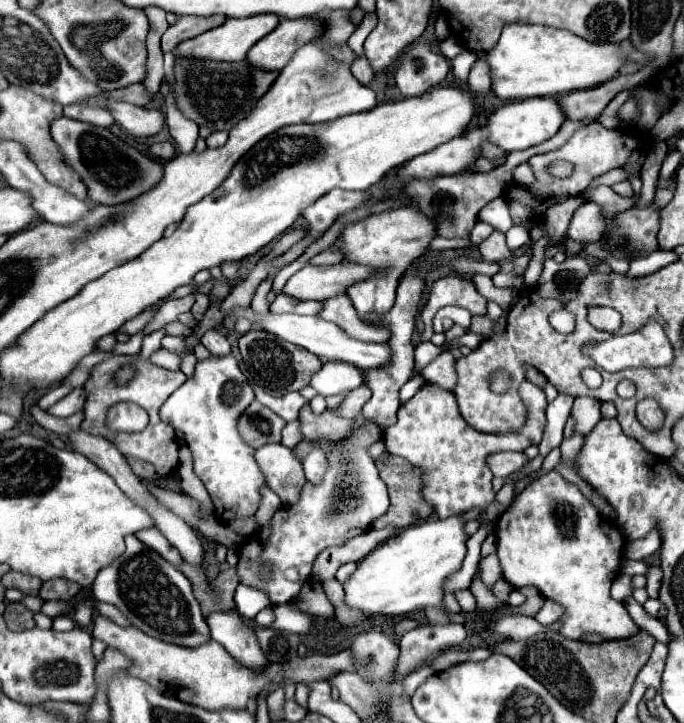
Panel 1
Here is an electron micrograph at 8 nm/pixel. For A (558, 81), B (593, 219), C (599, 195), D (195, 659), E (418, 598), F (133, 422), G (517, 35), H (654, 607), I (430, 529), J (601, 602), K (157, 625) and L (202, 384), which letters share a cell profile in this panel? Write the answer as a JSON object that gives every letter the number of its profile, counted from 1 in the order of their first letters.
{"A":1,"B":2,"C":3,"D":4,"E":5,"F":6,"G":1,"H":7,"I":5,"J":8,"K":9,"L":10}

